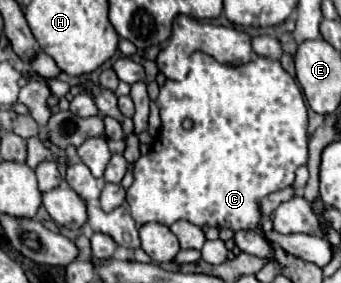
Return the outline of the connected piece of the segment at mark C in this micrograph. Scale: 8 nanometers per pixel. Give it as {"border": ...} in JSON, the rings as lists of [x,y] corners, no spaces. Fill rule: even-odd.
{"border":[[[195,52],[195,56],[191,58],[191,70],[187,74],[185,80],[181,82],[173,82],[167,80],[161,86],[159,98],[157,98],[157,106],[161,110],[161,132],[155,138],[155,148],[151,148],[149,154],[143,154],[137,158],[135,166],[133,166],[133,184],[127,190],[127,202],[131,208],[131,216],[133,220],[143,226],[147,222],[157,222],[163,226],[171,226],[177,220],[187,220],[191,224],[197,226],[211,226],[211,228],[229,228],[233,232],[237,230],[255,230],[255,226],[261,220],[261,198],[265,198],[271,192],[283,190],[287,186],[291,186],[291,182],[295,180],[295,170],[301,164],[307,164],[307,106],[303,102],[303,93],[299,88],[296,80],[293,80],[279,62],[275,60],[267,60],[267,58],[257,58],[249,64],[243,66],[225,66],[219,64],[215,58],[211,58],[209,54],[203,52]],[[189,118],[193,122],[191,130],[183,130],[183,120]]]}

